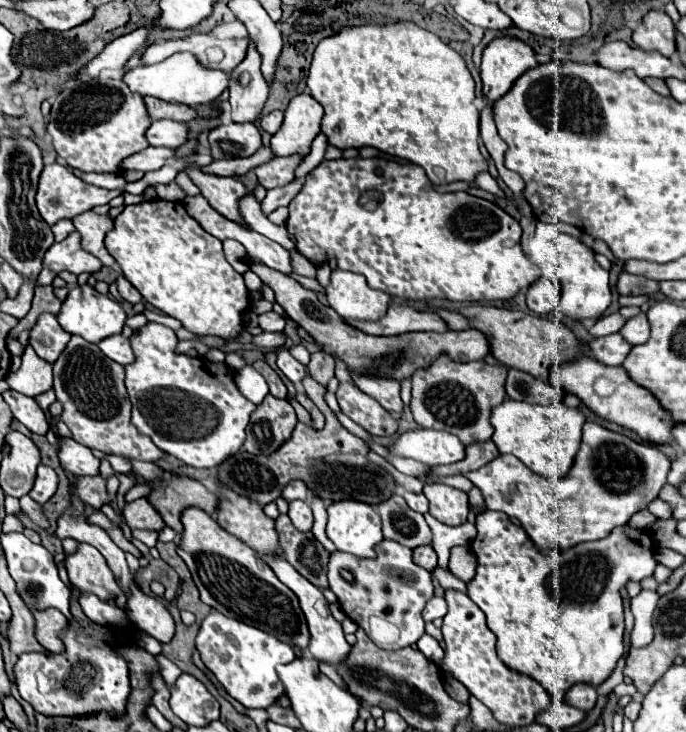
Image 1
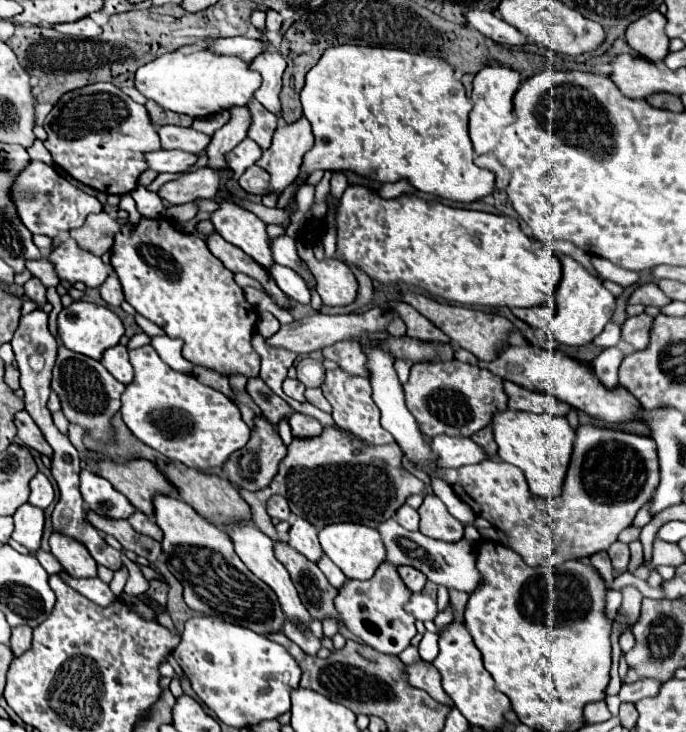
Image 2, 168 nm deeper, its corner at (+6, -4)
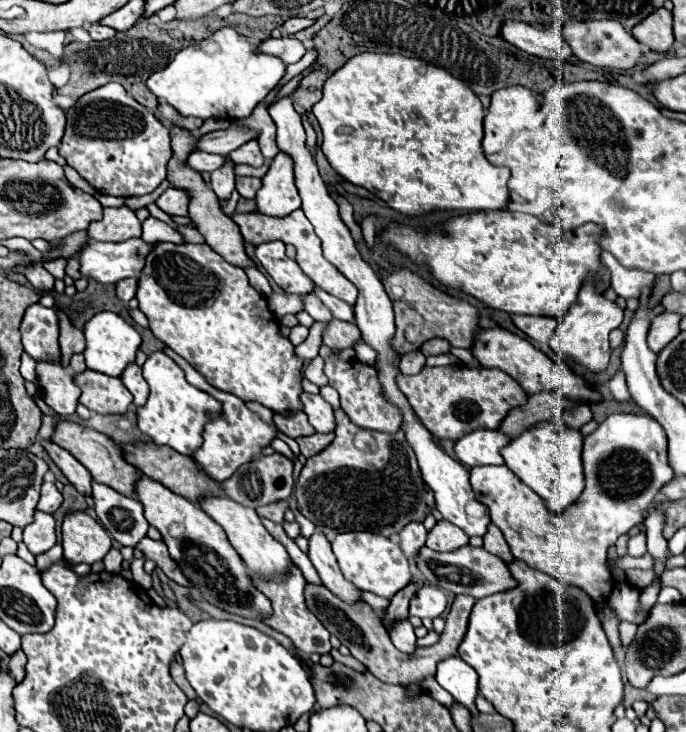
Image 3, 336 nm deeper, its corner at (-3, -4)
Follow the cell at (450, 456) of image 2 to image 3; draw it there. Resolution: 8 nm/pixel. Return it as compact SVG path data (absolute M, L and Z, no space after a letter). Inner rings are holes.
M480 429L468 433L466 437L456 441L456 455L462 463L476 465L504 465L500 449L506 447L512 439L500 429Z

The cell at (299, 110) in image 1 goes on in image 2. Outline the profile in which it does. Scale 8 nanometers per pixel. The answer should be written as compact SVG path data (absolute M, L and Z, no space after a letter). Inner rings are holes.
M305 117L275 129L271 147L263 151L261 159L257 161L259 167L271 173L269 191L281 193L289 183L297 179L303 155L313 147L313 143L315 139L311 133L311 125Z

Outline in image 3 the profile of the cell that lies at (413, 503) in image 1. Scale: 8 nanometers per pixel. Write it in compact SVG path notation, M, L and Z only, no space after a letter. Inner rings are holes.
M410 523L398 533L398 545L410 565L416 565L416 557L426 543L426 529L422 523Z

